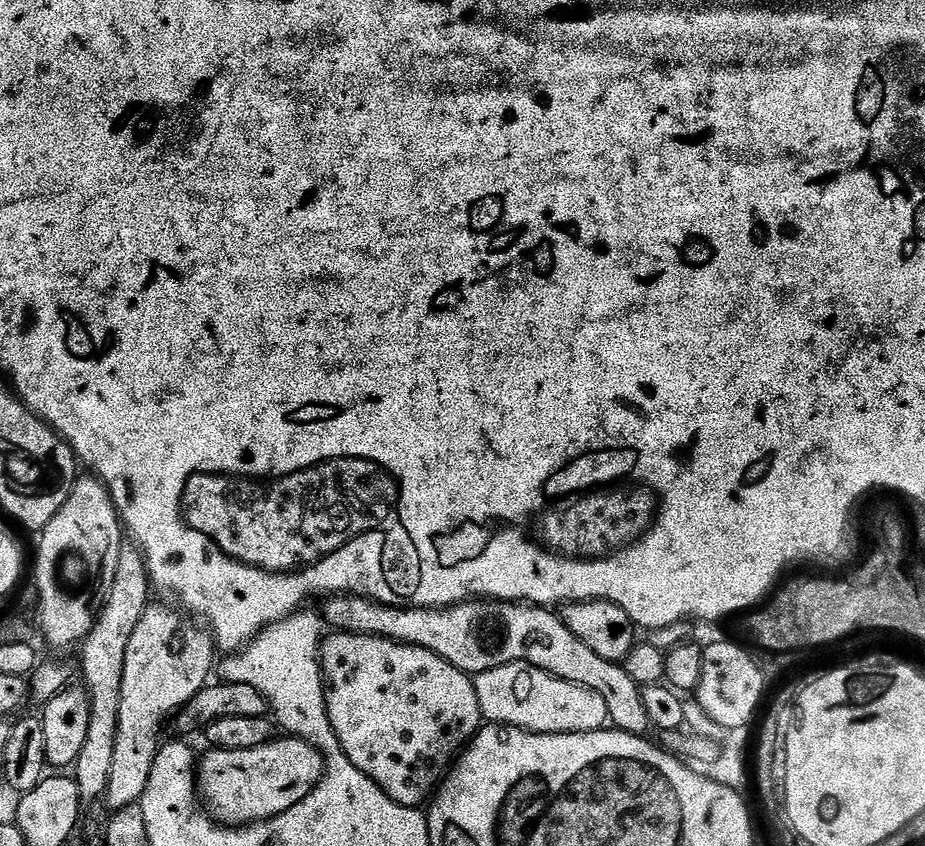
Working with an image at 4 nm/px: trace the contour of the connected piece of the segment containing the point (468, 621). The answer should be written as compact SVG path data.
M351 594L333 595L323 604L323 623L336 632L381 636L395 644L425 648L450 662L458 671L469 674L494 670L514 662L533 664L551 676L586 686L594 690L594 694L602 694L613 729L635 736L644 736L649 731L642 689L630 674L626 674L623 663L615 664L606 662L606 658L598 658L598 654L594 654L586 642L578 642L559 615L547 607L477 598L448 608L395 608L392 604L369 600L367 596Z

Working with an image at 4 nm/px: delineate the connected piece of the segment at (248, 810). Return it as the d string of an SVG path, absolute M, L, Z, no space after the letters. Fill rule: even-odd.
M272 738L268 743L254 746L250 750L212 748L204 757L201 755L198 760L198 792L203 803L209 804L207 815L225 826L243 826L272 820L278 814L290 810L290 806L298 806L298 802L302 802L302 798L306 798L306 794L310 794L324 777L324 755L304 740L283 739Z

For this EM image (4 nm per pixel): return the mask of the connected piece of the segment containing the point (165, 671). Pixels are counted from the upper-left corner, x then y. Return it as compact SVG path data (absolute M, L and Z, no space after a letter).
M148 607L134 634L130 634L130 646L126 646L114 762L110 765L110 782L105 786L102 797L103 803L108 803L112 810L139 805L146 782L150 782L156 752L162 745L160 727L164 719L179 712L202 691L209 683L208 675L214 672L214 641L211 635L203 627L195 628L187 615L176 612L168 608Z

